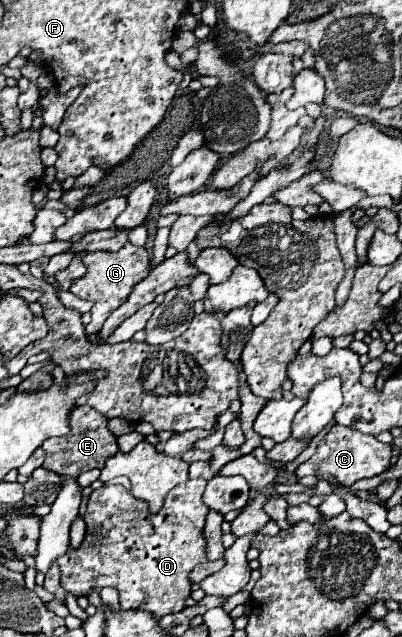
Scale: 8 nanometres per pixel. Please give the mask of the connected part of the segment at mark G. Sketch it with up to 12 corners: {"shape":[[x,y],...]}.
{"shape":[[144,247],[86,253],[70,293],[94,303],[86,335],[150,271]]}

